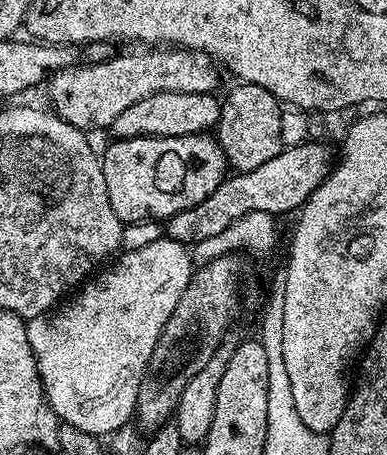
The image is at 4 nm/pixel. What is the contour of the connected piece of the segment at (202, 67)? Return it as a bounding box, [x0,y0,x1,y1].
[45,48,220,132]

